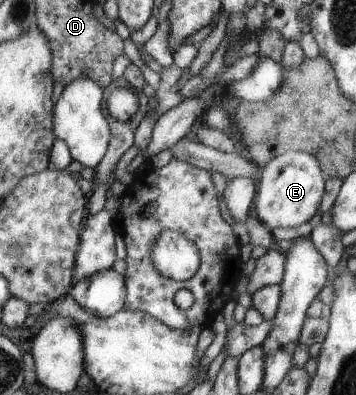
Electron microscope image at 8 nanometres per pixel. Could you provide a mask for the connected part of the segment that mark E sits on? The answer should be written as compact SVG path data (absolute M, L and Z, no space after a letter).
M283 152L261 168L253 200L255 217L271 231L275 227L295 227L313 217L323 195L323 177L314 156L305 152Z

